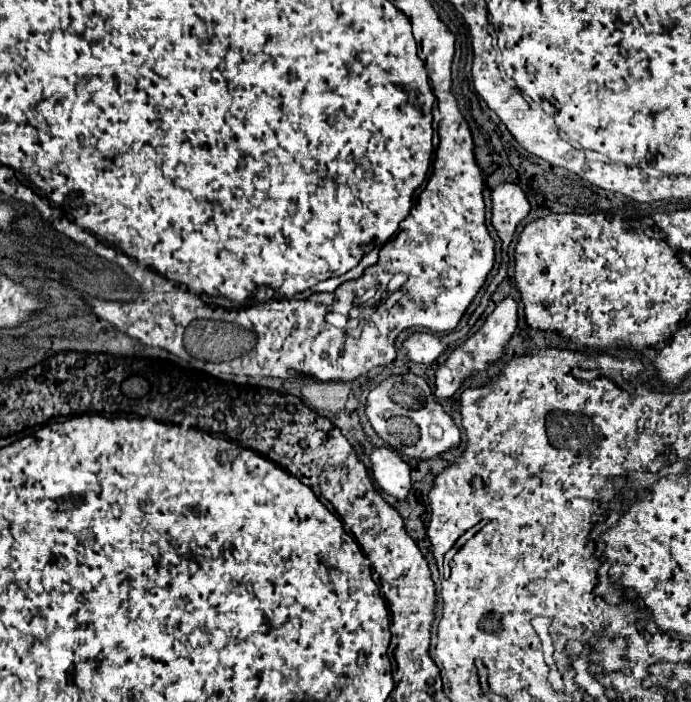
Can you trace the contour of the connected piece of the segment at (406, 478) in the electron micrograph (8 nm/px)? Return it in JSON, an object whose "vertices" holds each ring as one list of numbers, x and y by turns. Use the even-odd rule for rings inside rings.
{"vertices":[[374,447,370,459,372,459,372,475,380,485,380,489,404,501,412,489,410,467,404,463,404,459,388,447]]}

